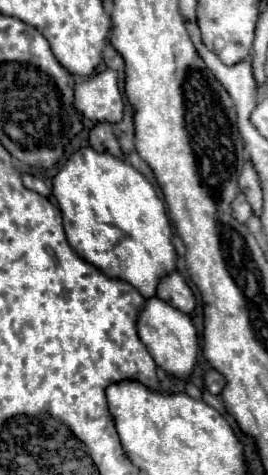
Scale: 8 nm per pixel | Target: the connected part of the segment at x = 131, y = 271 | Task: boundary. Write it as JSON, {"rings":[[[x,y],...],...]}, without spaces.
{"rings":[[[86,147],[74,153],[54,177],[52,193],[64,215],[64,231],[70,247],[78,253],[78,257],[90,261],[90,265],[98,265],[106,277],[122,277],[122,281],[130,281],[144,299],[156,297],[154,285],[158,285],[158,277],[176,269],[176,251],[164,205],[144,175],[140,175],[130,163],[120,161],[110,153],[96,153],[92,147]]]}

